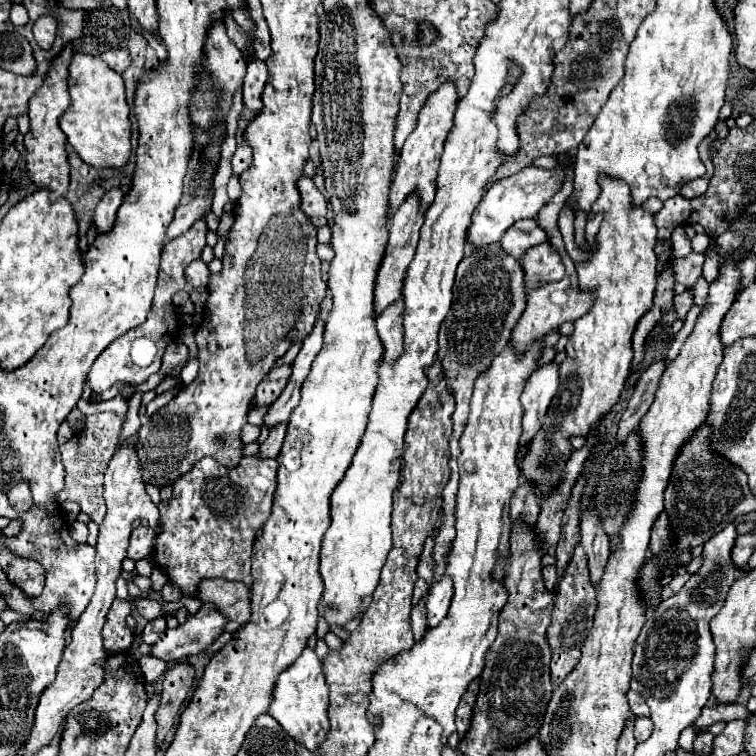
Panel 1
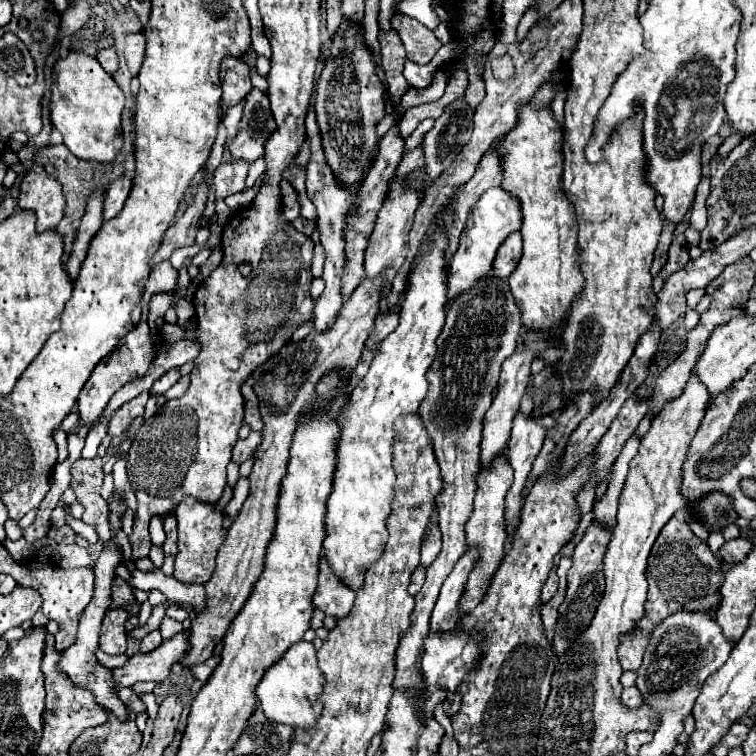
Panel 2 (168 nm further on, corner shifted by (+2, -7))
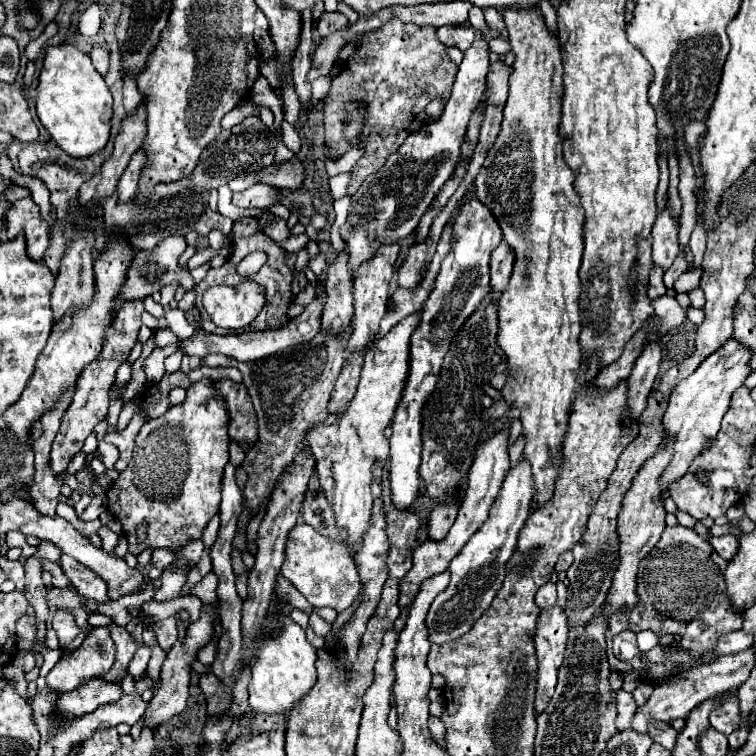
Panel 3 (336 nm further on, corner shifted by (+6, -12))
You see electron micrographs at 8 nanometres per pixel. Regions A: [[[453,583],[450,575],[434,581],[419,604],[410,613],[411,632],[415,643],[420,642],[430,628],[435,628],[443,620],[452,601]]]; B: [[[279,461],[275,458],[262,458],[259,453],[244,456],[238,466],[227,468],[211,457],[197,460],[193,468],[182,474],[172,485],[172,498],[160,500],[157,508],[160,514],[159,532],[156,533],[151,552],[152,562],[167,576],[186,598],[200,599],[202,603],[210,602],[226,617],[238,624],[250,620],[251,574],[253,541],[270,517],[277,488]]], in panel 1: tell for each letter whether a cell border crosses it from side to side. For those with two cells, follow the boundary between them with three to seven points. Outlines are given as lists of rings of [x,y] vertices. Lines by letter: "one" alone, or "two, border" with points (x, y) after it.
A: two, border (421, 600), (424, 605), (424, 617), (428, 629)
B: two, border (248, 587), (243, 582), (237, 580), (207, 578), (202, 579), (198, 583), (196, 596)

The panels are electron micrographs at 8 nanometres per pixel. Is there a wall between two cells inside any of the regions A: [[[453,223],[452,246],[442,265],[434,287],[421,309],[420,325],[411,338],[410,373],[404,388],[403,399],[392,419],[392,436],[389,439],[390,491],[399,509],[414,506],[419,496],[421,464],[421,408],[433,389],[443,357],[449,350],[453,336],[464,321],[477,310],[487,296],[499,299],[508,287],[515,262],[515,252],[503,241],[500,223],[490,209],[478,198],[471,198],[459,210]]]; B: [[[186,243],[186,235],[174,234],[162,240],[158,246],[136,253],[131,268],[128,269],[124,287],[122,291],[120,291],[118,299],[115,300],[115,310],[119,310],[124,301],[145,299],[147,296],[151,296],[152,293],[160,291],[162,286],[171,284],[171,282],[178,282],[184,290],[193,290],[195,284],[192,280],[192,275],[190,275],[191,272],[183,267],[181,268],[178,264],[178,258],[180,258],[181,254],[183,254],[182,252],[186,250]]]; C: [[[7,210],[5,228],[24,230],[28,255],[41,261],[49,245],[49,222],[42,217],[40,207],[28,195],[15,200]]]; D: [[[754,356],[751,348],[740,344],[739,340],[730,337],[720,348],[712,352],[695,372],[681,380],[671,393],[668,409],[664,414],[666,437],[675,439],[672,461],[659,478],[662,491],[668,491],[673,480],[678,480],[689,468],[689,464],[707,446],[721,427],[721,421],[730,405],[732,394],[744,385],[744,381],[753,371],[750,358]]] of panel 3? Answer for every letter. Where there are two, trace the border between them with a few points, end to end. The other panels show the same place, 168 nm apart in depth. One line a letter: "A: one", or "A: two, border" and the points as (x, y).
A: two, border (503, 241), (490, 253), (488, 262), (490, 295)
B: one
C: one
D: one

